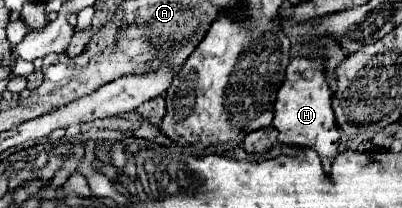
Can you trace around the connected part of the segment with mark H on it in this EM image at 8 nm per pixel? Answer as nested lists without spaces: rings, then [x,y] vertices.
[[[296,56],[290,60],[286,68],[286,80],[282,88],[278,90],[278,98],[274,104],[274,122],[280,144],[298,144],[312,148],[320,154],[324,170],[330,170],[330,164],[338,152],[338,140],[340,130],[334,122],[334,110],[332,110],[332,90],[326,82],[324,72],[326,58],[320,56]]]

